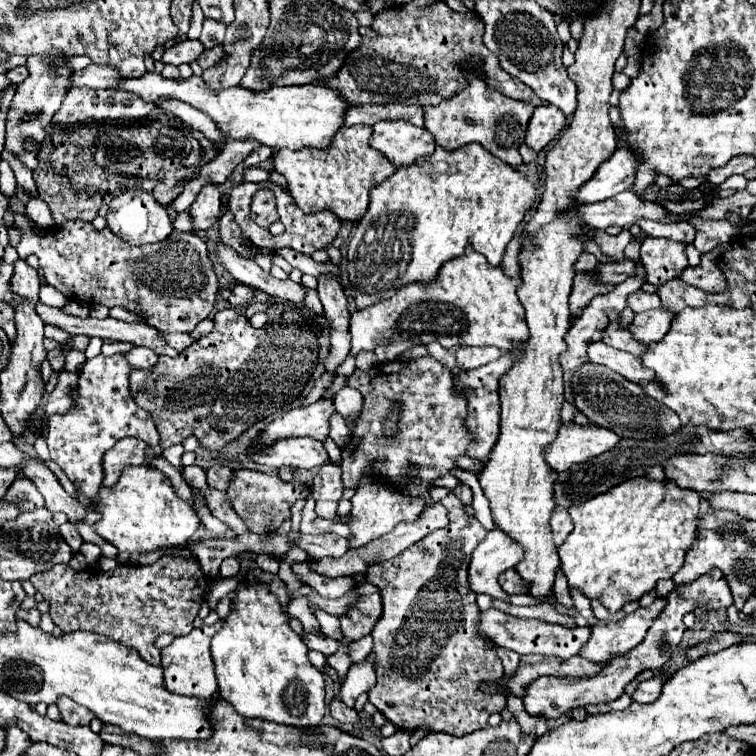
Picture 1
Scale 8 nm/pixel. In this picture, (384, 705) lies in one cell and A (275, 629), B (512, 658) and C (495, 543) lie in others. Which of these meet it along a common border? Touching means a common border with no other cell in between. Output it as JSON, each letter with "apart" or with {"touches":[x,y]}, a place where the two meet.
{"A":"apart","B":{"touches":[499,660]},"C":{"touches":[469,565]}}

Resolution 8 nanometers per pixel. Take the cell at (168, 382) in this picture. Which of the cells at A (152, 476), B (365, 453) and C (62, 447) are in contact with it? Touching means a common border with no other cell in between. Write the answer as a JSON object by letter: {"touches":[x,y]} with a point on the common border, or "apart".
{"A":"apart","B":"apart","C":{"touches":[142,408]}}

